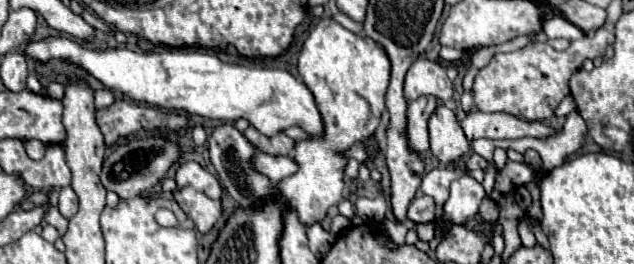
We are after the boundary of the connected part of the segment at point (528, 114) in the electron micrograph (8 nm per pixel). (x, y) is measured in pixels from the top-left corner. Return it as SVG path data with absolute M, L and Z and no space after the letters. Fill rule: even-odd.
M599 28L593 38L585 34L579 40L571 40L567 50L555 50L549 44L531 42L521 50L509 54L495 54L489 66L481 68L473 82L473 100L481 112L507 112L523 120L547 120L553 110L569 94L569 78L581 68L585 58L595 58L613 44L613 30Z

